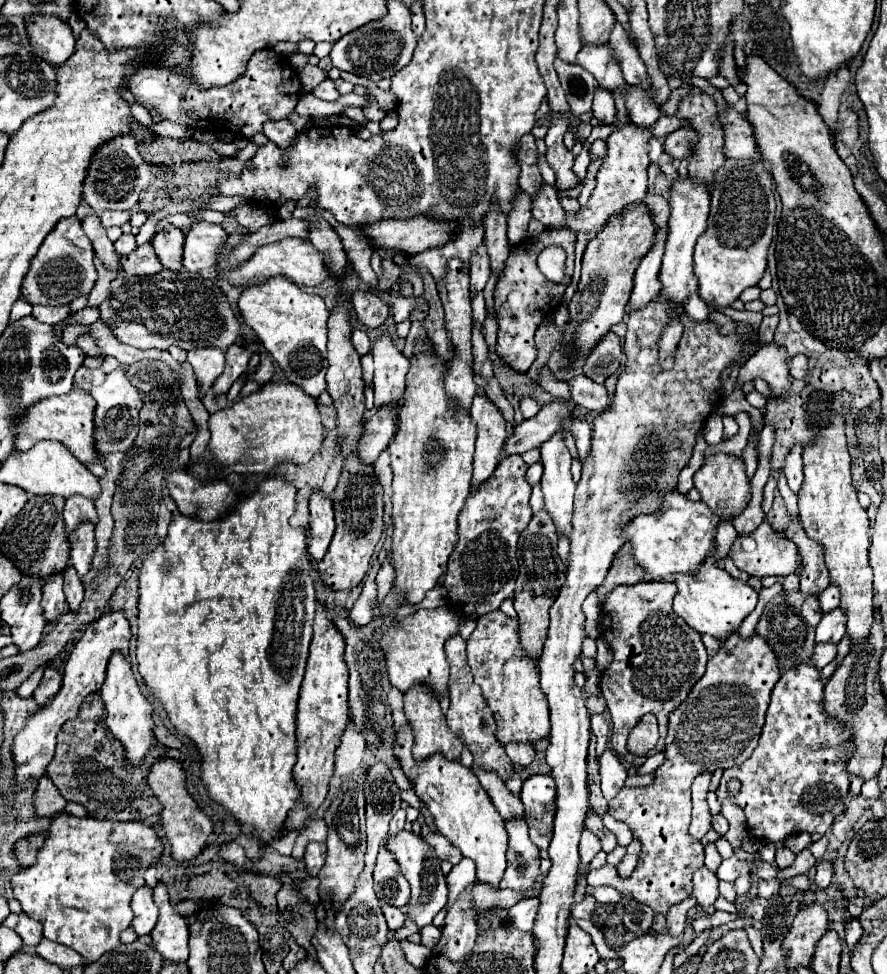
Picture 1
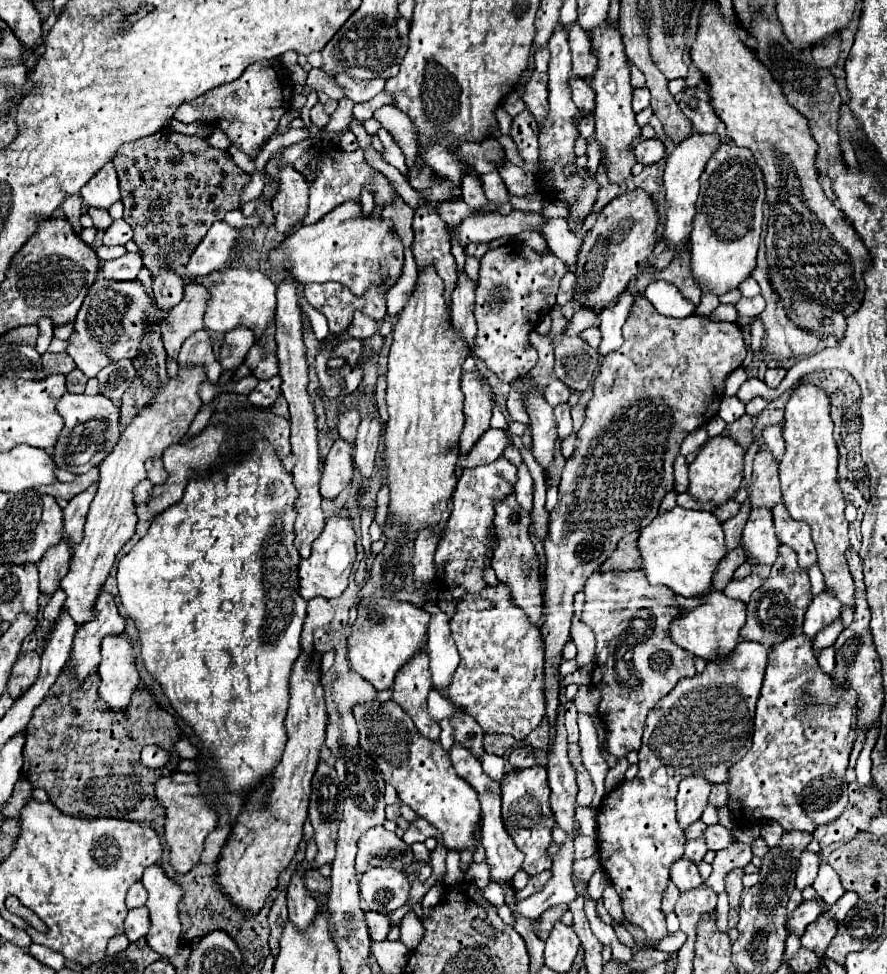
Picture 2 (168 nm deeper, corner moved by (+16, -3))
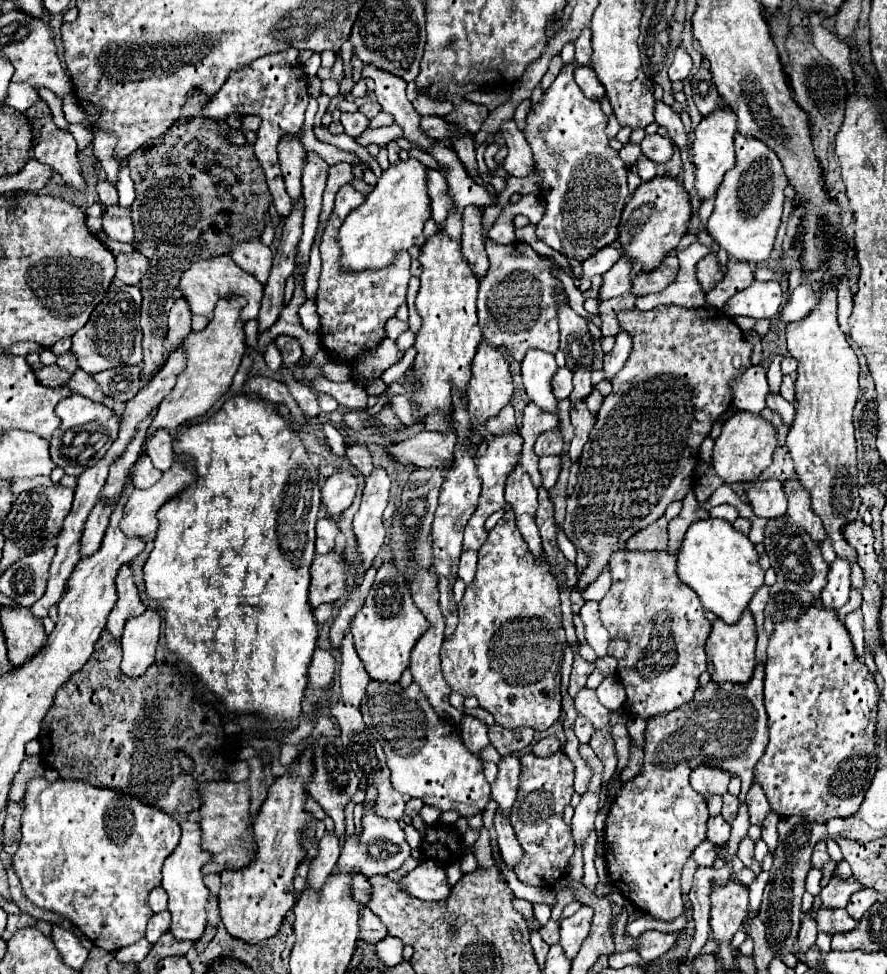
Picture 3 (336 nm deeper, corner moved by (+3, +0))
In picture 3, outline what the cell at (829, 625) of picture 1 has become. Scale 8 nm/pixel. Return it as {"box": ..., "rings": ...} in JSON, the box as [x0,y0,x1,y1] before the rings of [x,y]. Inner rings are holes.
{"box":[821,558,851,610],"rings":[[[837,558],[829,566],[829,582],[821,592],[821,602],[829,610],[839,610],[849,602],[849,592],[851,592],[851,582],[849,582],[849,572],[851,566],[847,560]]]}

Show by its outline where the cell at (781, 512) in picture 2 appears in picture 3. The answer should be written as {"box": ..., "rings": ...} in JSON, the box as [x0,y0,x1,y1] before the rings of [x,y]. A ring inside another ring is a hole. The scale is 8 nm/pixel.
{"box":[783,478,827,544],"rings":[[[797,478],[789,480],[783,484],[785,496],[789,500],[789,508],[787,508],[787,516],[801,526],[817,544],[823,544],[823,540],[827,538],[821,518],[815,516],[815,512],[809,508],[809,494],[805,492],[805,488],[801,488],[801,484],[797,484]]]}

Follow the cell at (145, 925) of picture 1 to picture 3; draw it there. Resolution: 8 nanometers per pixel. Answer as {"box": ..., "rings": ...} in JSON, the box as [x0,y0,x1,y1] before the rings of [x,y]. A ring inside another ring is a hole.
{"box":[145,910,171,944],"rings":[[[167,910],[153,914],[153,916],[149,918],[149,922],[147,922],[147,934],[145,934],[145,938],[147,938],[151,944],[155,944],[155,942],[159,940],[159,936],[169,930],[169,920],[171,920],[171,916],[169,916]]]}

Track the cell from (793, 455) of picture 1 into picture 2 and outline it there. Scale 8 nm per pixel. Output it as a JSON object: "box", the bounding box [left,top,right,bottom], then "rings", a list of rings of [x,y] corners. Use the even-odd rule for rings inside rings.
{"box":[762,425,784,461],"rings":[[[772,425],[772,427],[764,427],[764,435],[762,435],[764,443],[772,449],[772,455],[776,461],[782,459],[784,455],[784,439],[782,439],[782,427],[780,425]]]}

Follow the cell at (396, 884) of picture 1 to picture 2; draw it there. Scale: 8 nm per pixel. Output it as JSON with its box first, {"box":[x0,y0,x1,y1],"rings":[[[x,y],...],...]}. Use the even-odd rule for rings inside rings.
{"box":[360,869,408,913],"rings":[[[370,869],[360,877],[360,905],[364,911],[392,913],[408,901],[408,873],[396,869]]]}

